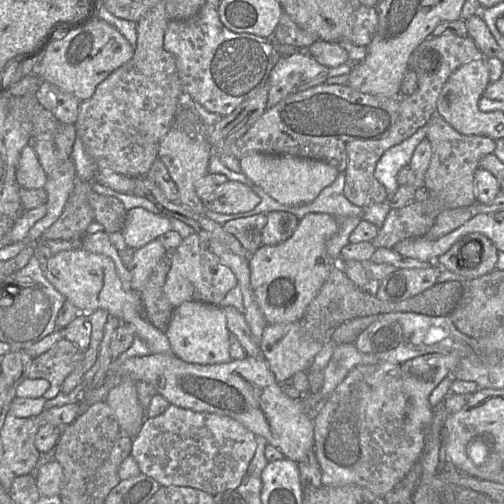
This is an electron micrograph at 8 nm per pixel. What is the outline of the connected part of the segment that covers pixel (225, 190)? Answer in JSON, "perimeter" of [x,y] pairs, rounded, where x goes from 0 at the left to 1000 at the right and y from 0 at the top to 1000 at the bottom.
{"perimeter":[[[452,355],[415,389],[401,393],[401,399],[411,417],[437,425],[468,425],[502,417],[518,395],[490,367]]]}

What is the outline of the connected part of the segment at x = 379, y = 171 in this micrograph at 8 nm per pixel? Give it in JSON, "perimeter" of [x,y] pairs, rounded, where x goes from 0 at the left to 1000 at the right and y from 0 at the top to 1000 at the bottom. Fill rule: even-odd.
{"perimeter":[[[843,248],[800,282],[768,296],[748,319],[742,349],[764,371],[772,391],[780,389],[794,369],[788,361],[790,339],[812,327],[825,292],[845,266],[847,250]]]}

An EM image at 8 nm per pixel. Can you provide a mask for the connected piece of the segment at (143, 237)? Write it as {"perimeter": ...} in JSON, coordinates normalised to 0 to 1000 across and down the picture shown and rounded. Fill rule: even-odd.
{"perimeter":[[[272,411],[252,419],[240,460],[252,490],[270,496],[337,456],[333,431]]]}

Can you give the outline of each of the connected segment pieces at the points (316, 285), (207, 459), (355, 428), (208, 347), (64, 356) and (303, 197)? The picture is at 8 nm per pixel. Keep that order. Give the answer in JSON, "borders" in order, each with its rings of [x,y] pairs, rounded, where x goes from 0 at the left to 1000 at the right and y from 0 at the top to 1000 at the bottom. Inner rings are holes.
{"borders":[[[[611,423],[593,437],[581,464],[548,486],[520,486],[494,508],[496,562],[508,599],[532,643],[597,637],[605,617],[653,548],[661,516],[647,498],[647,480],[671,456],[667,435],[649,423]]],[[[337,802],[331,812],[306,829],[290,829],[276,861],[262,875],[260,905],[270,913],[280,938],[304,948],[319,964],[371,964],[381,966],[393,972],[407,974],[419,982],[429,982],[431,978],[450,974],[450,972],[468,972],[476,962],[480,948],[484,946],[488,933],[494,925],[496,915],[500,913],[506,893],[508,893],[508,863],[500,859],[492,849],[480,843],[476,837],[466,831],[437,823],[429,819],[415,817],[391,817],[379,812],[361,810]]],[[[758,718],[702,728],[623,825],[623,899],[635,925],[641,964],[710,962],[762,988],[831,915],[841,885],[841,857],[808,837],[810,792],[800,774],[794,726]]],[[[369,597],[345,609],[327,657],[339,692],[351,708],[385,722],[437,722],[460,714],[454,698],[450,635],[435,605],[397,597]]],[[[127,669],[63,714],[54,750],[91,752],[99,766],[83,788],[103,792],[119,780],[127,754],[157,720],[159,704],[157,692]]],[[[500,304],[476,317],[480,341],[508,367],[554,403],[597,409],[619,401],[633,383],[669,353],[675,343],[655,325],[613,313],[571,306],[546,308]]]]}

